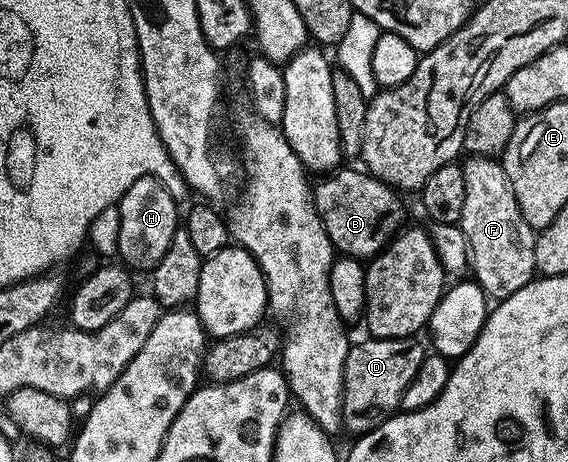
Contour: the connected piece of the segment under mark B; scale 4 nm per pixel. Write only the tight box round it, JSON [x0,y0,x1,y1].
[312,170,406,260]

